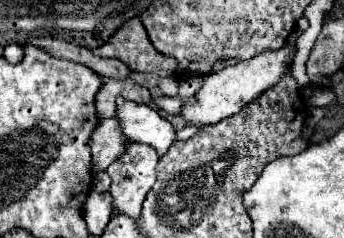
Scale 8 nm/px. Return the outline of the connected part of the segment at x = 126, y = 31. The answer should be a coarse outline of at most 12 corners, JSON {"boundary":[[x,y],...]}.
{"boundary":[[138,18],[124,22],[96,56],[134,72],[172,76],[176,60],[156,52]]}

